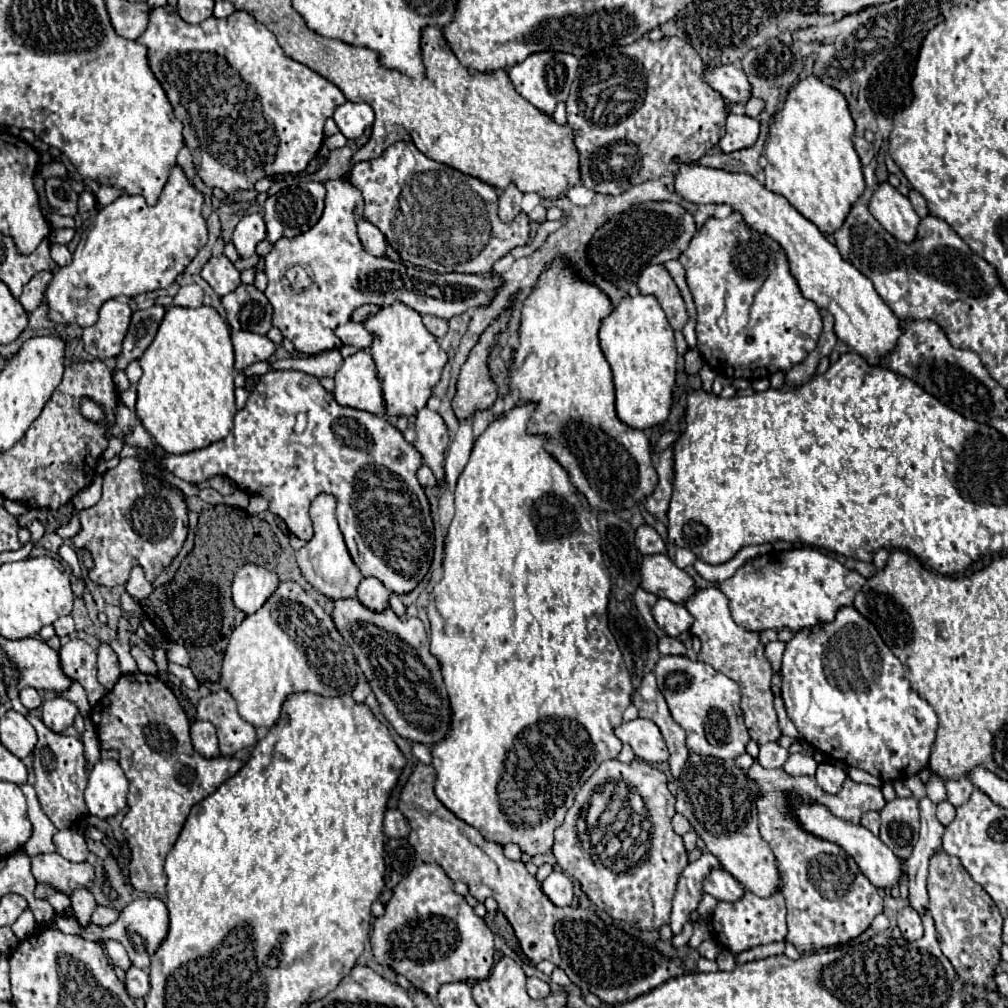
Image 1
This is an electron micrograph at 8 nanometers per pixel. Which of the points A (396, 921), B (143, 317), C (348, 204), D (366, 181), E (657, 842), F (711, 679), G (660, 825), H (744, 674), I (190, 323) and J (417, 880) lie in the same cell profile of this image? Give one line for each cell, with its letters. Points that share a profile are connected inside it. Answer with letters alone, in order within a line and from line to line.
A J
B
C
D
E G
F
H
I

